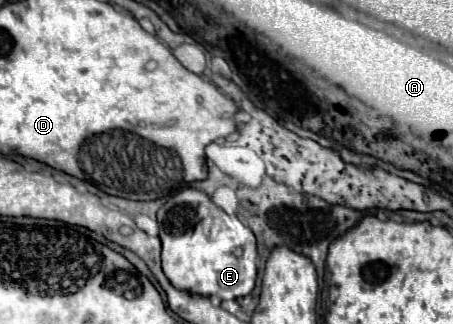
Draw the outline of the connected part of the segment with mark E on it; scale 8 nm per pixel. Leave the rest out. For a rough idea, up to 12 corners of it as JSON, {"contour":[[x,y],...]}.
{"contour":[[198,189],[158,209],[176,289],[250,295],[254,233]]}

